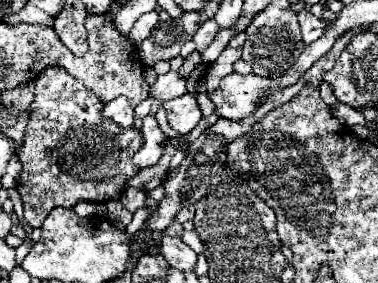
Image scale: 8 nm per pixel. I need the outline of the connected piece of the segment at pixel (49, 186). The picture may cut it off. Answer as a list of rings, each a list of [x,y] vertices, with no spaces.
[[[45,68],[35,78],[35,98],[29,104],[29,122],[17,156],[23,164],[17,192],[23,200],[23,216],[39,228],[51,208],[73,208],[79,200],[109,202],[125,192],[129,178],[137,174],[133,156],[143,146],[137,128],[121,128],[99,116],[101,100],[83,82],[67,76],[63,68]]]

